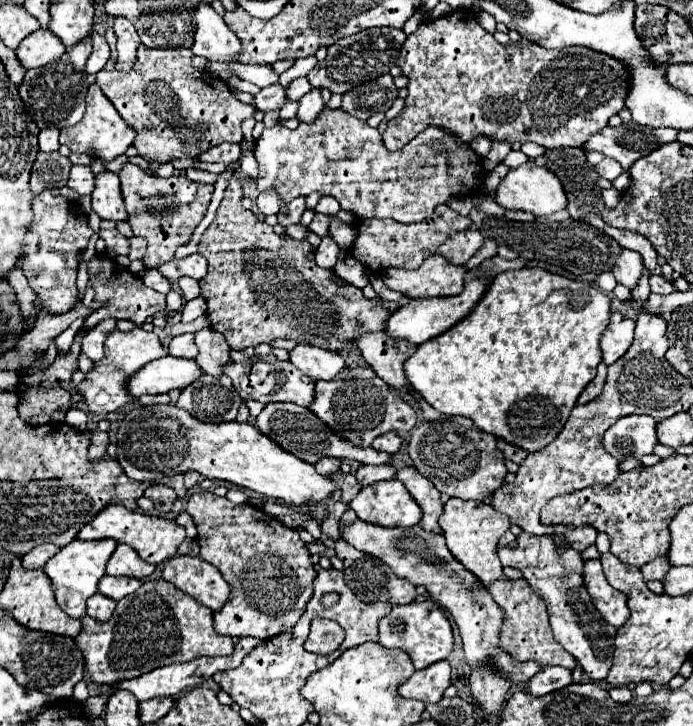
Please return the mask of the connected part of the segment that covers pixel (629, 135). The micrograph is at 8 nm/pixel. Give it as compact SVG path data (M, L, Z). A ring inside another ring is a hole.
M635 122L619 124L617 128L605 126L597 134L593 134L583 150L595 150L605 156L615 158L623 168L629 168L639 156L645 156L659 148L661 144L673 142L677 132L671 128L649 128L639 126Z

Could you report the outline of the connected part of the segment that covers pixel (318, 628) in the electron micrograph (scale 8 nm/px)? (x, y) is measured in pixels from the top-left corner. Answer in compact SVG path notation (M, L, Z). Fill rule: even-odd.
M315 618L311 622L311 634L309 634L304 648L308 652L315 652L315 654L321 654L321 646L333 646L333 642L341 644L343 642L343 628L339 626L337 630L337 622L333 620L325 620L325 618Z

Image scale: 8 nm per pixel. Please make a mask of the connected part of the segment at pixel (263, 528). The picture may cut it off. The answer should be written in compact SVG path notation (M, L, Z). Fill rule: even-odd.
M195 492L193 496L187 498L185 510L191 514L199 532L197 536L201 544L199 556L205 562L213 564L223 574L225 582L231 588L231 594L225 606L213 614L215 632L221 636L231 636L231 638L253 636L253 638L267 640L271 636L287 632L293 624L297 624L299 616L303 614L303 608L313 596L313 578L315 578L315 572L301 570L301 562L311 562L309 558L311 554L305 542L299 538L299 534L293 528L287 528L277 518L267 516L259 508L253 508L249 504L233 504L227 498L215 496L213 492Z

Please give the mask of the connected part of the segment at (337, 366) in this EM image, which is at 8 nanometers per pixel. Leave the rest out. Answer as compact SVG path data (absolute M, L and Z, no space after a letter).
M297 344L289 352L289 360L313 380L331 380L345 368L345 362L337 352L309 344Z

